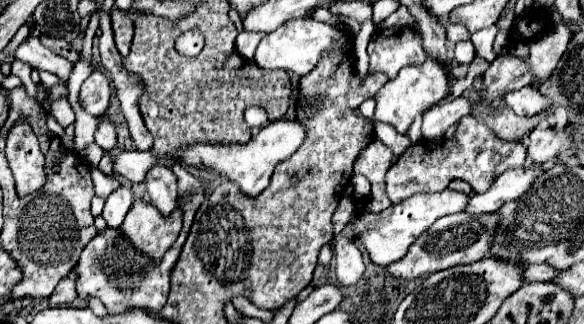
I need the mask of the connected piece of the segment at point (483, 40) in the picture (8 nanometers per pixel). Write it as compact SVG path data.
M492 25L489 28L482 29L474 33L470 39L475 46L476 55L484 58L490 63L495 60L495 53L490 51L490 45L493 44L495 36L498 33L496 25Z

